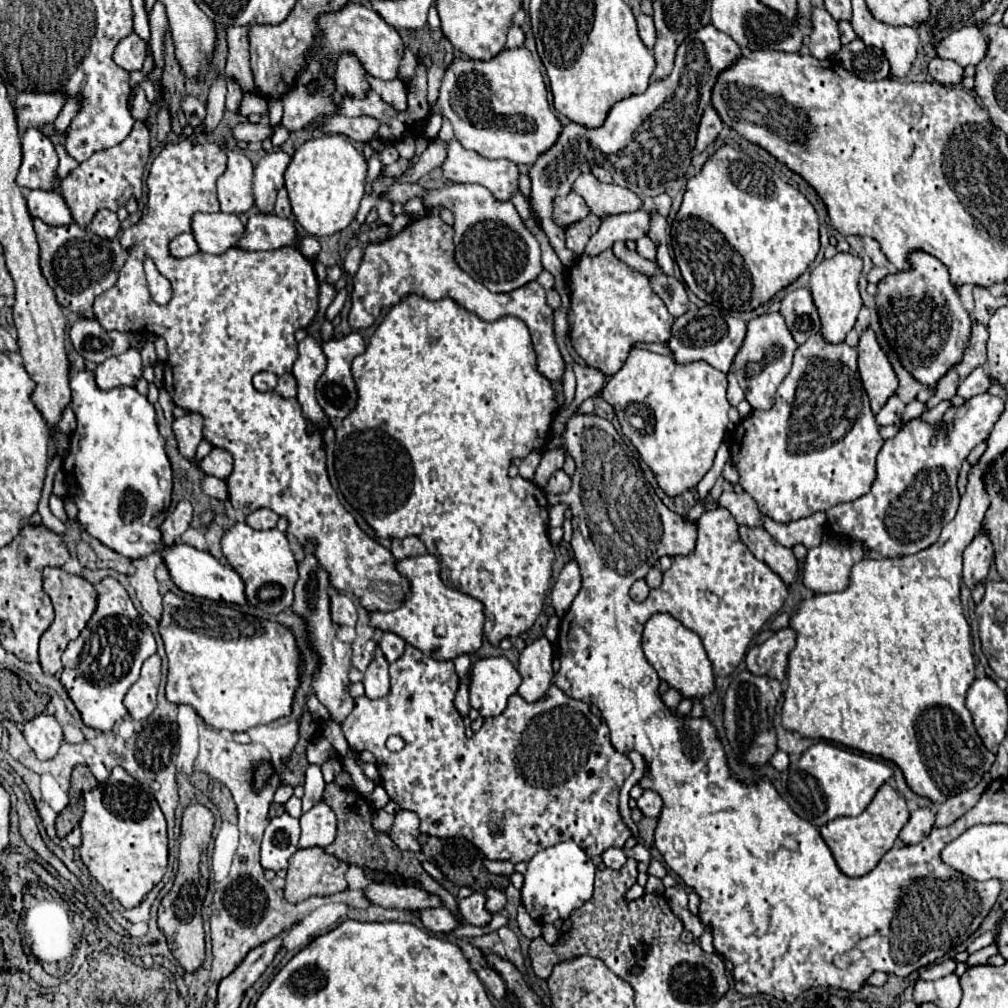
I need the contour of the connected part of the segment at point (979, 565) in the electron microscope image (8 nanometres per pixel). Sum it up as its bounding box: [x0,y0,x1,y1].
[963,532,993,588]

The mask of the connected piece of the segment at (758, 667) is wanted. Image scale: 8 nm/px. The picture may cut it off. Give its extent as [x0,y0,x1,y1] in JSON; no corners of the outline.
[747,628,795,680]

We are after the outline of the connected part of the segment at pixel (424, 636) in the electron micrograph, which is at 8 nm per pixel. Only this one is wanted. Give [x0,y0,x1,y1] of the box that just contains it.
[369,554,483,660]

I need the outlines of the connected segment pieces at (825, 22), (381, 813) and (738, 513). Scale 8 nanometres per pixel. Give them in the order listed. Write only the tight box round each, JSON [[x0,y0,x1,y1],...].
[[809,8,841,60],[373,810,395,834],[717,492,763,526]]

